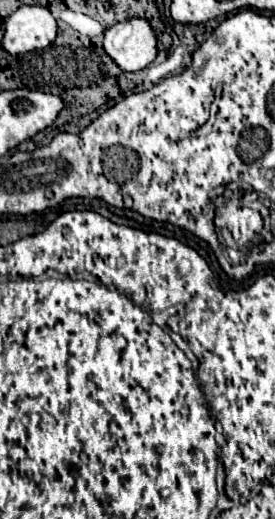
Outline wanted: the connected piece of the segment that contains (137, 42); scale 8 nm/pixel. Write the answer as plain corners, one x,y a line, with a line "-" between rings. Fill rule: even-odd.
128,19
106,29
104,51
122,71
140,71
158,53
156,35
146,19

